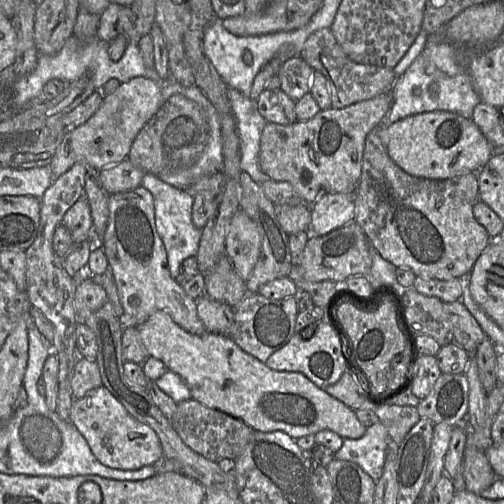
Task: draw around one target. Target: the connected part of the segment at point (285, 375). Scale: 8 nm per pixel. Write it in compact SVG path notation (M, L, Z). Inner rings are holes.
M155 312L138 327L142 343L149 355L161 360L168 370L177 373L189 387L191 398L205 406L220 410L242 420L254 431L283 431L293 439L331 430L342 438L357 439L364 435L366 426L357 418L355 411L329 395L300 372L277 371L269 368L251 354L242 350L228 335L206 331L195 335L180 327L164 312Z

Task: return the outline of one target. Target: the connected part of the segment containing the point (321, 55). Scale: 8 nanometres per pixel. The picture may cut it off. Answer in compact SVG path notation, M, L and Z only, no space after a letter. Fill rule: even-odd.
M323 28L312 33L306 40L299 56L314 71L321 72L327 79L331 94L331 108L342 109L357 102L391 92L396 81L393 69L352 61L337 43L331 28Z

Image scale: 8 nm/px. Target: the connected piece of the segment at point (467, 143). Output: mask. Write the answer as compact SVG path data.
M447 111L415 114L378 127L378 135L391 160L411 176L447 179L479 171L494 150L472 119Z

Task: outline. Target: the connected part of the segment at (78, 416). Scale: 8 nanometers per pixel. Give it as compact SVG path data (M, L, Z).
M104 386L97 387L73 401L70 421L86 439L97 460L110 468L136 470L154 464L163 456L156 432L131 416Z

